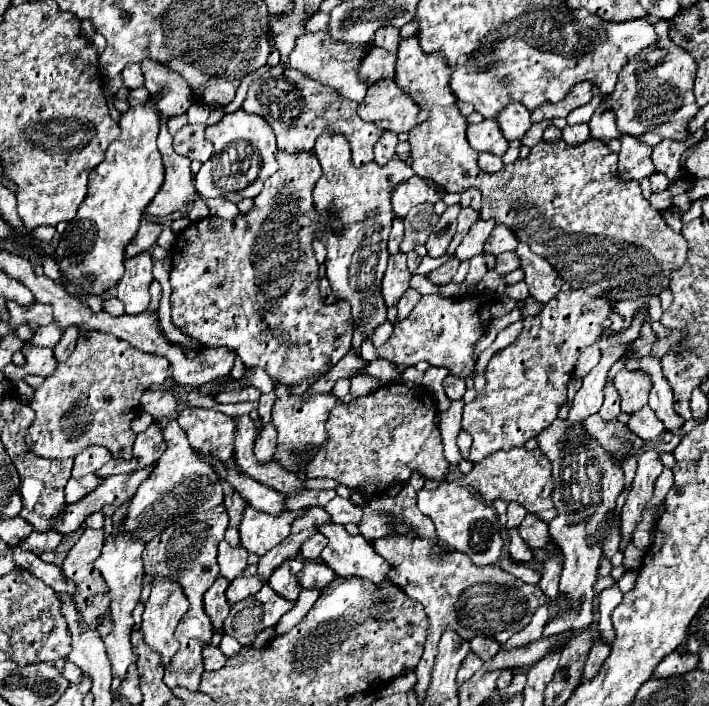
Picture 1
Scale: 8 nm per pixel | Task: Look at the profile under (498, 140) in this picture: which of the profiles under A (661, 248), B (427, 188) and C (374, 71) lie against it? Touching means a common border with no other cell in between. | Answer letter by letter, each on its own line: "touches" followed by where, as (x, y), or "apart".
A: touches (468, 141)
B: apart
C: apart

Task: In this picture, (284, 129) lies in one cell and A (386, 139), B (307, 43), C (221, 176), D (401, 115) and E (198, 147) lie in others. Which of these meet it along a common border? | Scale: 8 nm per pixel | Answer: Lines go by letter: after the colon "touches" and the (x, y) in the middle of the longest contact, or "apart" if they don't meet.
A: touches (374, 145)
B: touches (313, 79)
C: touches (266, 122)
D: touches (368, 121)
E: apart

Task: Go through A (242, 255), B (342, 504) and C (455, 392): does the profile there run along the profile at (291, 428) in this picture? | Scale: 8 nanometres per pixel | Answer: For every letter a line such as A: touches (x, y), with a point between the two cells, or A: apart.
A: touches (283, 382)
B: apart
C: apart

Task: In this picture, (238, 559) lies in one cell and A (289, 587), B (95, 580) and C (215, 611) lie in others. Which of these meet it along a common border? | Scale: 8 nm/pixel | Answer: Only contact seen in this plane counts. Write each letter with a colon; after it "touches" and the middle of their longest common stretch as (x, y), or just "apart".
A: apart
B: apart
C: touches (224, 577)

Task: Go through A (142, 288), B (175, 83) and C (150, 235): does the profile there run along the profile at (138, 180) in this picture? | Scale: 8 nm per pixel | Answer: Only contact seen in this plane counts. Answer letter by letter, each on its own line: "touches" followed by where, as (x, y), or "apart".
A: touches (121, 276)
B: touches (157, 104)
C: touches (132, 238)

